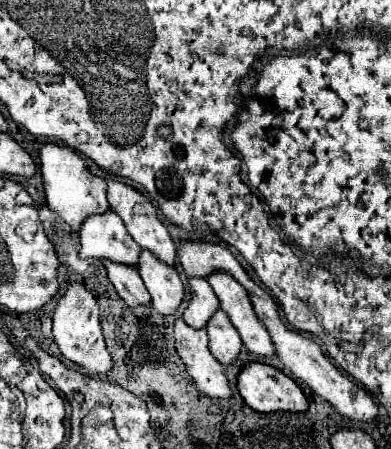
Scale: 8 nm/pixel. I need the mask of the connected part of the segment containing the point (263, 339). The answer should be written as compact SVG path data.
M214 271L206 279L220 299L220 307L228 313L232 325L238 329L244 347L256 355L274 355L272 339L264 325L256 319L248 293L226 271Z

